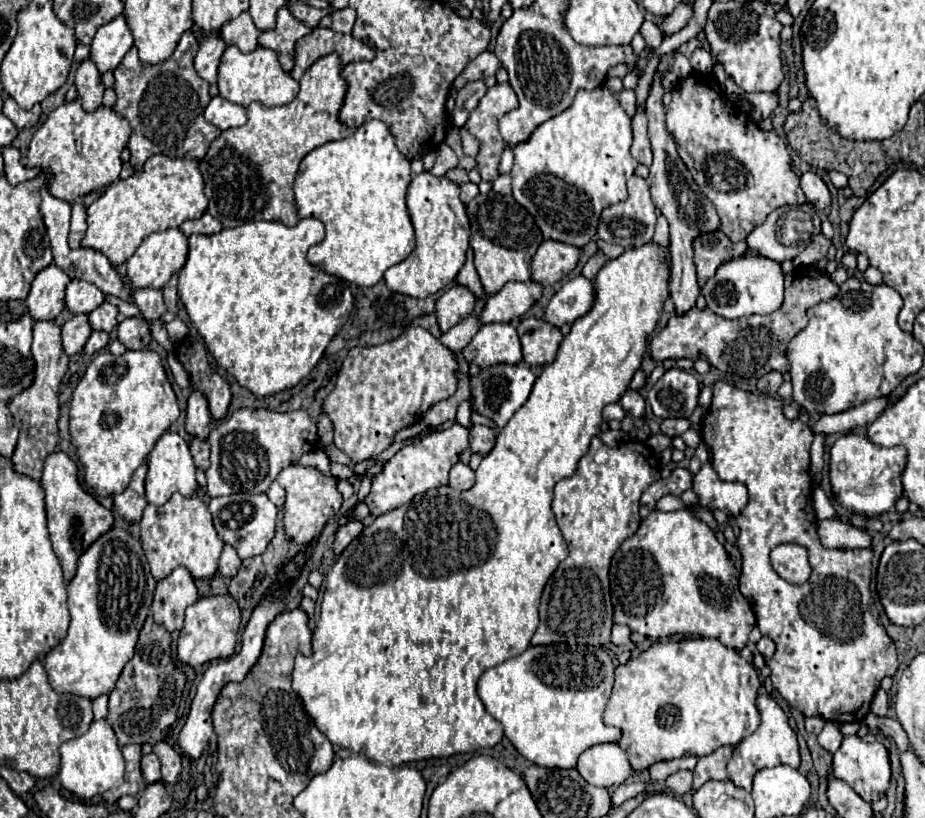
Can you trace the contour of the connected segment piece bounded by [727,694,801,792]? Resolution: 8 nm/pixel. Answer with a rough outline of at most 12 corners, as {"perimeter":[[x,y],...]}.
{"perimeter":[[769,694],[761,724],[733,750],[731,782],[751,792],[753,776],[779,764],[799,768],[797,732]]}

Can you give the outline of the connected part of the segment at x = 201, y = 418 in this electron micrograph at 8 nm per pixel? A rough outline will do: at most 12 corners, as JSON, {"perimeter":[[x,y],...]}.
{"perimeter":[[197,390],[189,396],[185,428],[207,440],[211,414]]}

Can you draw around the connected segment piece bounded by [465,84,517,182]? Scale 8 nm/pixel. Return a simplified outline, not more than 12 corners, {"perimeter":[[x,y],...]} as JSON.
{"perimeter":[[495,84],[465,128],[479,140],[477,170],[485,182],[499,176],[505,142],[497,120],[517,106],[509,84]]}

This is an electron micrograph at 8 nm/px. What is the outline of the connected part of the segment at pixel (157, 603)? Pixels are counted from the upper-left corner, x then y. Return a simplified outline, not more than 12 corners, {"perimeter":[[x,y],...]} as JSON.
{"perimeter":[[175,568],[157,582],[153,620],[169,634],[181,630],[195,602],[195,580]]}

